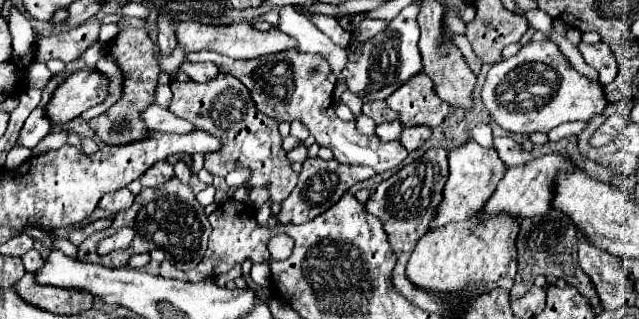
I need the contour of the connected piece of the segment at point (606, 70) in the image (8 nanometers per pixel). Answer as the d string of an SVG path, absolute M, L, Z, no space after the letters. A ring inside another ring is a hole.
M580 43L578 49L580 49L584 61L600 73L600 83L602 85L608 85L616 79L618 65L616 65L616 59L614 59L614 55L612 55L612 51L606 43L596 43L596 45Z

